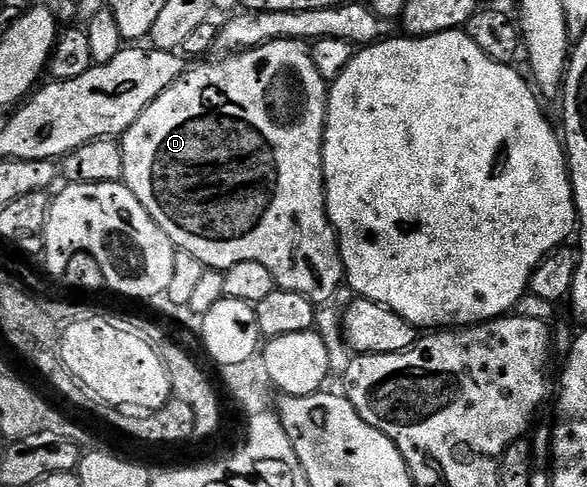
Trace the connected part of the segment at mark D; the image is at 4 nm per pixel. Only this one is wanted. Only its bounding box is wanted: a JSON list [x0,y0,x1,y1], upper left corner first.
[120,40,344,306]

